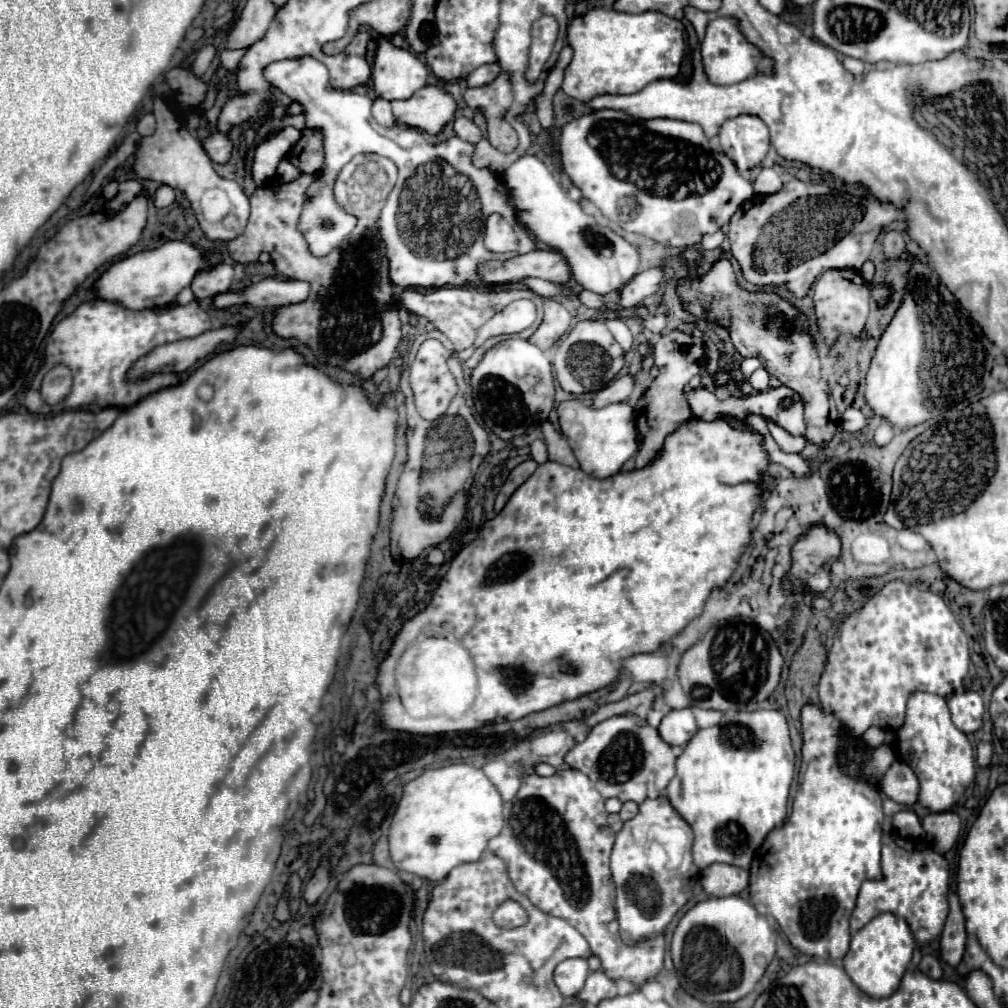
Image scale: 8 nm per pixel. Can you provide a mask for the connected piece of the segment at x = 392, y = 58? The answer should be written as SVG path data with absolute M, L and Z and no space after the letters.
M377 38L371 84L385 100L407 100L427 84L425 62L409 48L393 46L391 38Z

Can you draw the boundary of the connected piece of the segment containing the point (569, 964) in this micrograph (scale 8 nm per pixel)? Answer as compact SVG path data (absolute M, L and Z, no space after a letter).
M567 958L555 968L555 982L563 996L577 996L589 976L587 958Z

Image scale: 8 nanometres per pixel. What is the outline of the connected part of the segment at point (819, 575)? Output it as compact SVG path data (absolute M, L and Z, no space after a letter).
M811 528L795 546L793 546L793 568L791 584L805 582L811 590L823 592L831 586L829 568L839 556L841 540L837 534L827 532L827 528Z

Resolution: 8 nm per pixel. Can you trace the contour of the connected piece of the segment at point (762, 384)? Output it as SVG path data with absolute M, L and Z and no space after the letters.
M765 368L755 370L755 372L749 376L749 382L753 384L753 388L755 388L757 392L765 392L765 390L769 388L769 374L767 374L767 370L765 370Z

